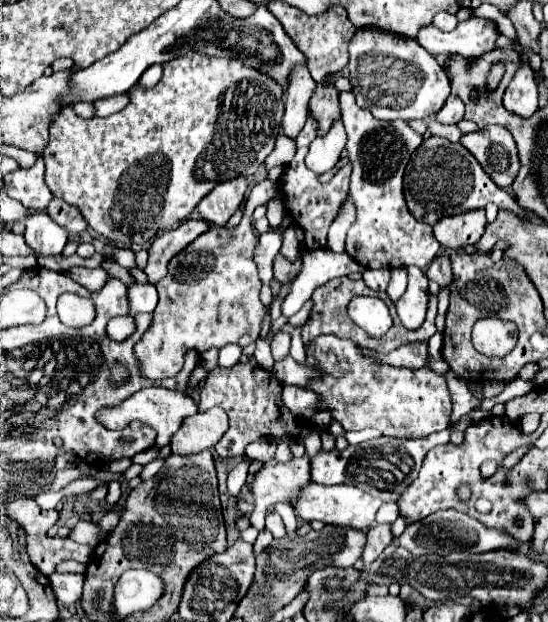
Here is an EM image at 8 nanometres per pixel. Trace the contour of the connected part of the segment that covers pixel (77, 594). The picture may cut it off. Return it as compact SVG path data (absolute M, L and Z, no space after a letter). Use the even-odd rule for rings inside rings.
M53 573L49 577L57 603L79 603L83 597L85 573Z

